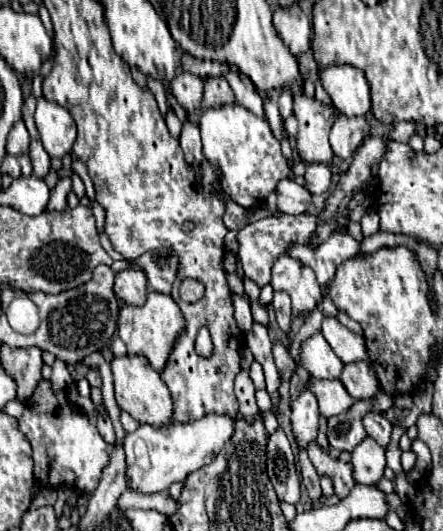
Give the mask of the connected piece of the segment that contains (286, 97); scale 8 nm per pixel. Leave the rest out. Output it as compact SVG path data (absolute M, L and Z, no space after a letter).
M283 91L279 97L279 110L281 110L281 116L287 118L293 114L293 96L290 91Z

